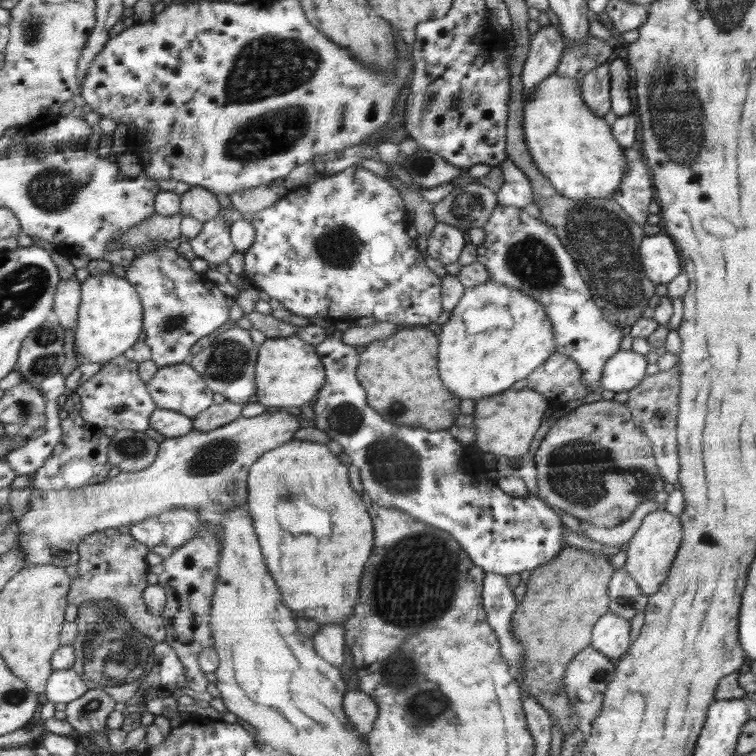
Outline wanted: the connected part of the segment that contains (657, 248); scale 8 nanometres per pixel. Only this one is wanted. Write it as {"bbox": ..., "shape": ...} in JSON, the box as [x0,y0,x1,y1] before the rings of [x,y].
{"bbox":[640,232,682,285],"shape":[[[666,232],[644,238],[640,252],[643,252],[647,280],[664,285],[682,273],[680,256],[674,242],[670,236],[666,236]]]}

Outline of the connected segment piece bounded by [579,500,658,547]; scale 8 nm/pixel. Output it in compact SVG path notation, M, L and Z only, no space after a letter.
M650 500L640 504L631 516L618 526L612 528L596 527L586 520L579 520L580 528L594 542L619 547L629 542L638 527L642 525L643 519L654 511L658 511L658 504L654 500Z

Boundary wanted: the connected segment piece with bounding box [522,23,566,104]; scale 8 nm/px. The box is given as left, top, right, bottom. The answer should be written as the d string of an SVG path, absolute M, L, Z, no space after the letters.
M552 23L540 27L531 36L529 53L522 68L522 85L524 85L524 103L532 99L534 87L548 75L554 73L566 48L560 28Z

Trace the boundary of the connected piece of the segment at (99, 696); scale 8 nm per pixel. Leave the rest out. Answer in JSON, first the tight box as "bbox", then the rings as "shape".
{"bbox":[66,688,116,733],"shape":[[[89,688],[82,697],[68,702],[66,721],[72,725],[74,731],[80,733],[100,733],[106,729],[106,720],[114,710],[116,701],[102,688]]]}

